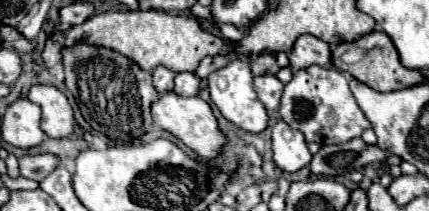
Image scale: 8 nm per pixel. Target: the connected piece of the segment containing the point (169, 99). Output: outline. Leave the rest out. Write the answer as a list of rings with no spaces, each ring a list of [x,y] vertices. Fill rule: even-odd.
[[[174,92],[162,94],[160,100],[152,104],[152,118],[154,118],[154,122],[158,126],[162,126],[170,134],[174,134],[178,140],[182,140],[186,148],[194,150],[200,160],[214,160],[214,158],[218,158],[220,152],[222,152],[222,146],[226,146],[226,136],[222,134],[210,104],[204,102],[200,96],[180,98]]]

